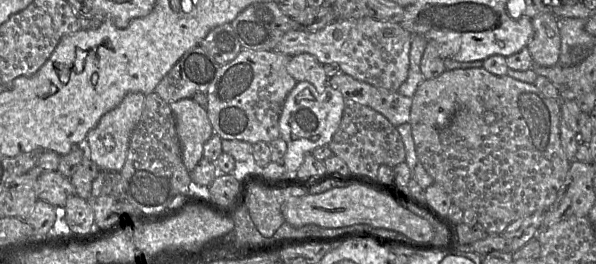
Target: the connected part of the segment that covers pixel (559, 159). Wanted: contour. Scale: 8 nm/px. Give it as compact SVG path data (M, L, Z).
M483 67L446 70L437 77L426 79L418 86L412 99L410 124L419 162L422 163L434 181L449 194L453 204L463 210L475 211L478 223L488 234L502 234L507 226L517 219L536 211L546 211L553 205L571 165L571 161L563 150L560 138L561 99L546 97L533 83L519 81L508 75L495 75Z

